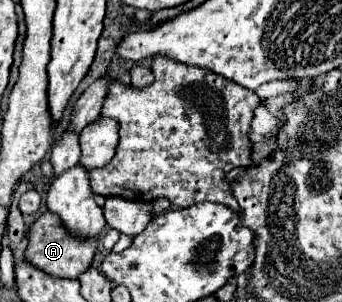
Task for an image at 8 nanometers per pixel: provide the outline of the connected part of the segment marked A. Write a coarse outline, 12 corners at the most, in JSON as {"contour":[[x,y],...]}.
{"contour":[[52,212],[36,218],[24,258],[56,278],[90,268],[98,240],[76,240]]}

